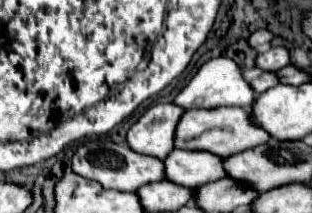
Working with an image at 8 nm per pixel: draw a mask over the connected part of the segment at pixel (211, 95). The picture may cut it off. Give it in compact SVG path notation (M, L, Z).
M212 58L208 60L198 74L190 80L190 84L174 98L174 104L188 110L188 108L220 108L220 106L240 106L240 108L250 108L254 104L254 92L250 84L242 78L242 72L238 64L230 58Z

